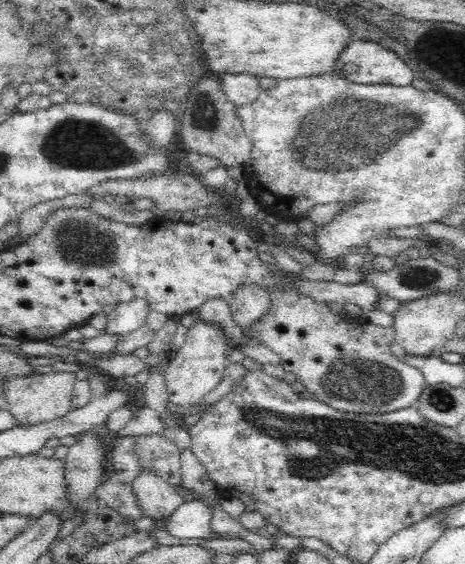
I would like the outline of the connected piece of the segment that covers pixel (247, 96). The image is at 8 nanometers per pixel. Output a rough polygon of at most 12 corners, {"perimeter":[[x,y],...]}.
{"perimeter":[[219,73],[228,100],[248,104],[263,91],[250,73]]}

